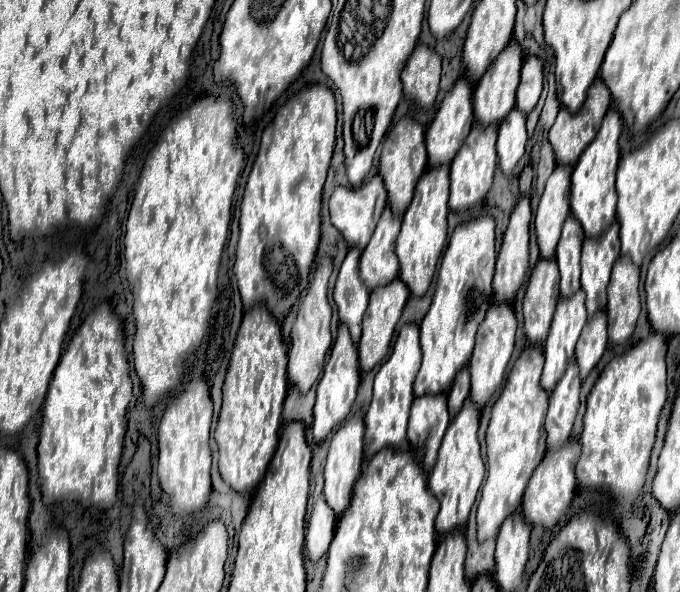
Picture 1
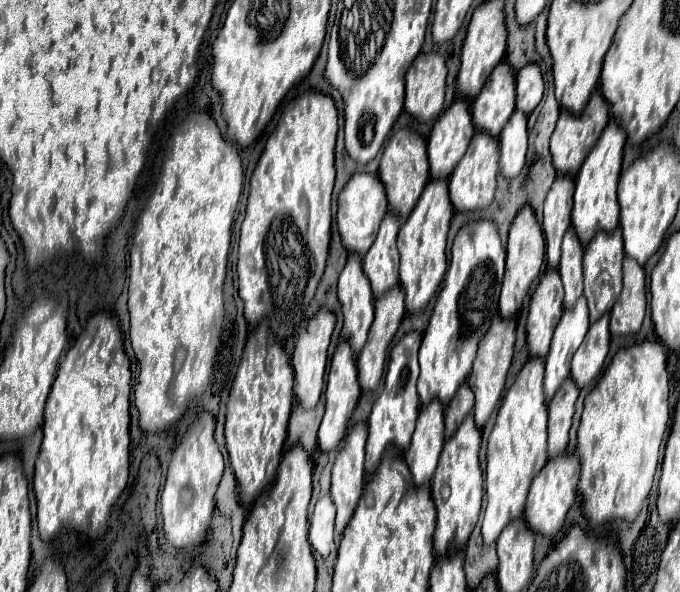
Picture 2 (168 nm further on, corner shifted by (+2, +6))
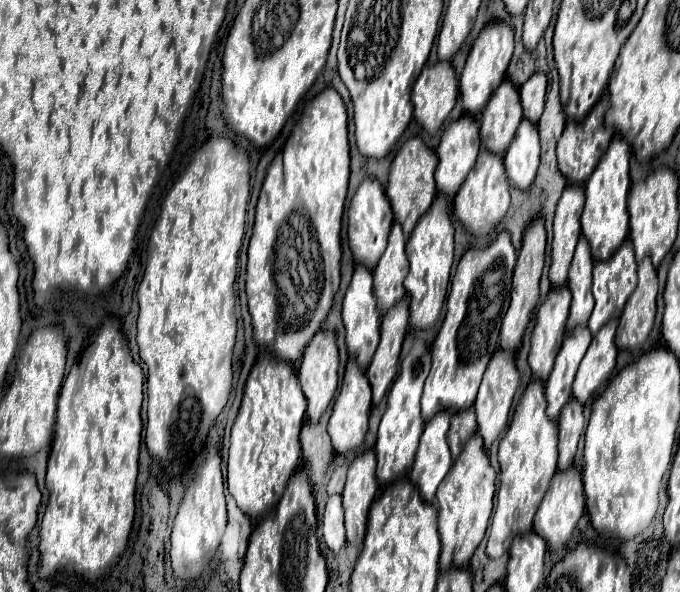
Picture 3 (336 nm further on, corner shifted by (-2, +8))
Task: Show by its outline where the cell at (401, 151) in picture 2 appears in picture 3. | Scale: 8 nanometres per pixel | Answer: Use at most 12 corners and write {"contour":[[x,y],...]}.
{"contour":[[408,138],[386,194],[406,236],[436,196],[436,154]]}

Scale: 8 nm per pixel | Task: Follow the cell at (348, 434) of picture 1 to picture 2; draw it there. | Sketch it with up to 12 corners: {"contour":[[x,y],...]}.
{"contour":[[356,424],[332,468],[336,544],[364,490],[366,424]]}

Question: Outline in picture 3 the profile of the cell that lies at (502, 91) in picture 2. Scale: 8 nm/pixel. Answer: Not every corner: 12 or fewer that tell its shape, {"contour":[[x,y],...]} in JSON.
{"contour":[[506,78],[480,114],[482,144],[504,154],[522,108]]}

